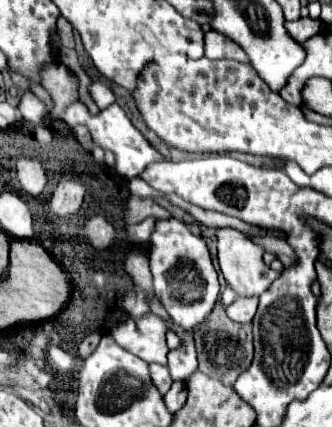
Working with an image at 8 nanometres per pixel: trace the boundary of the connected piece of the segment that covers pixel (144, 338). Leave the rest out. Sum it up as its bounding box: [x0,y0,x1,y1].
[113,314,167,364]

